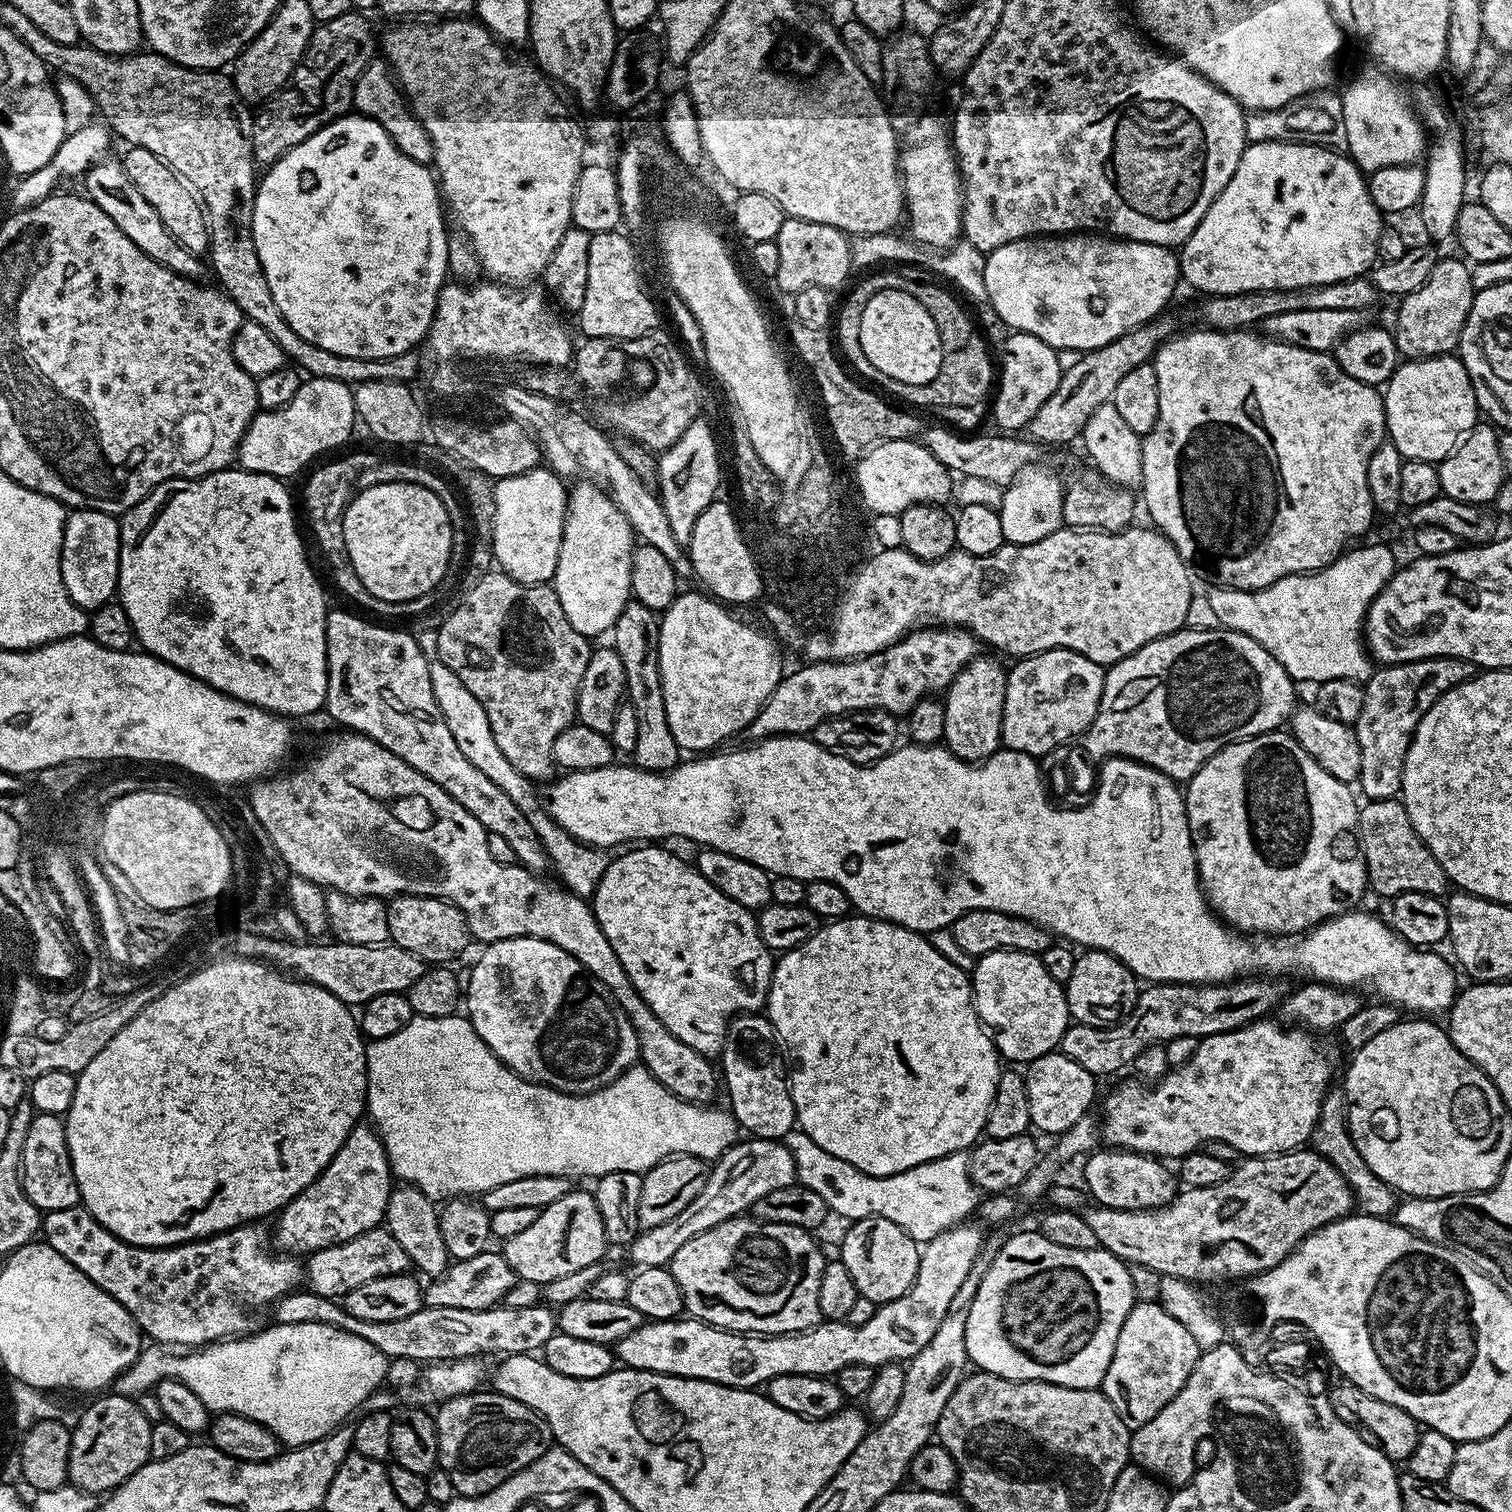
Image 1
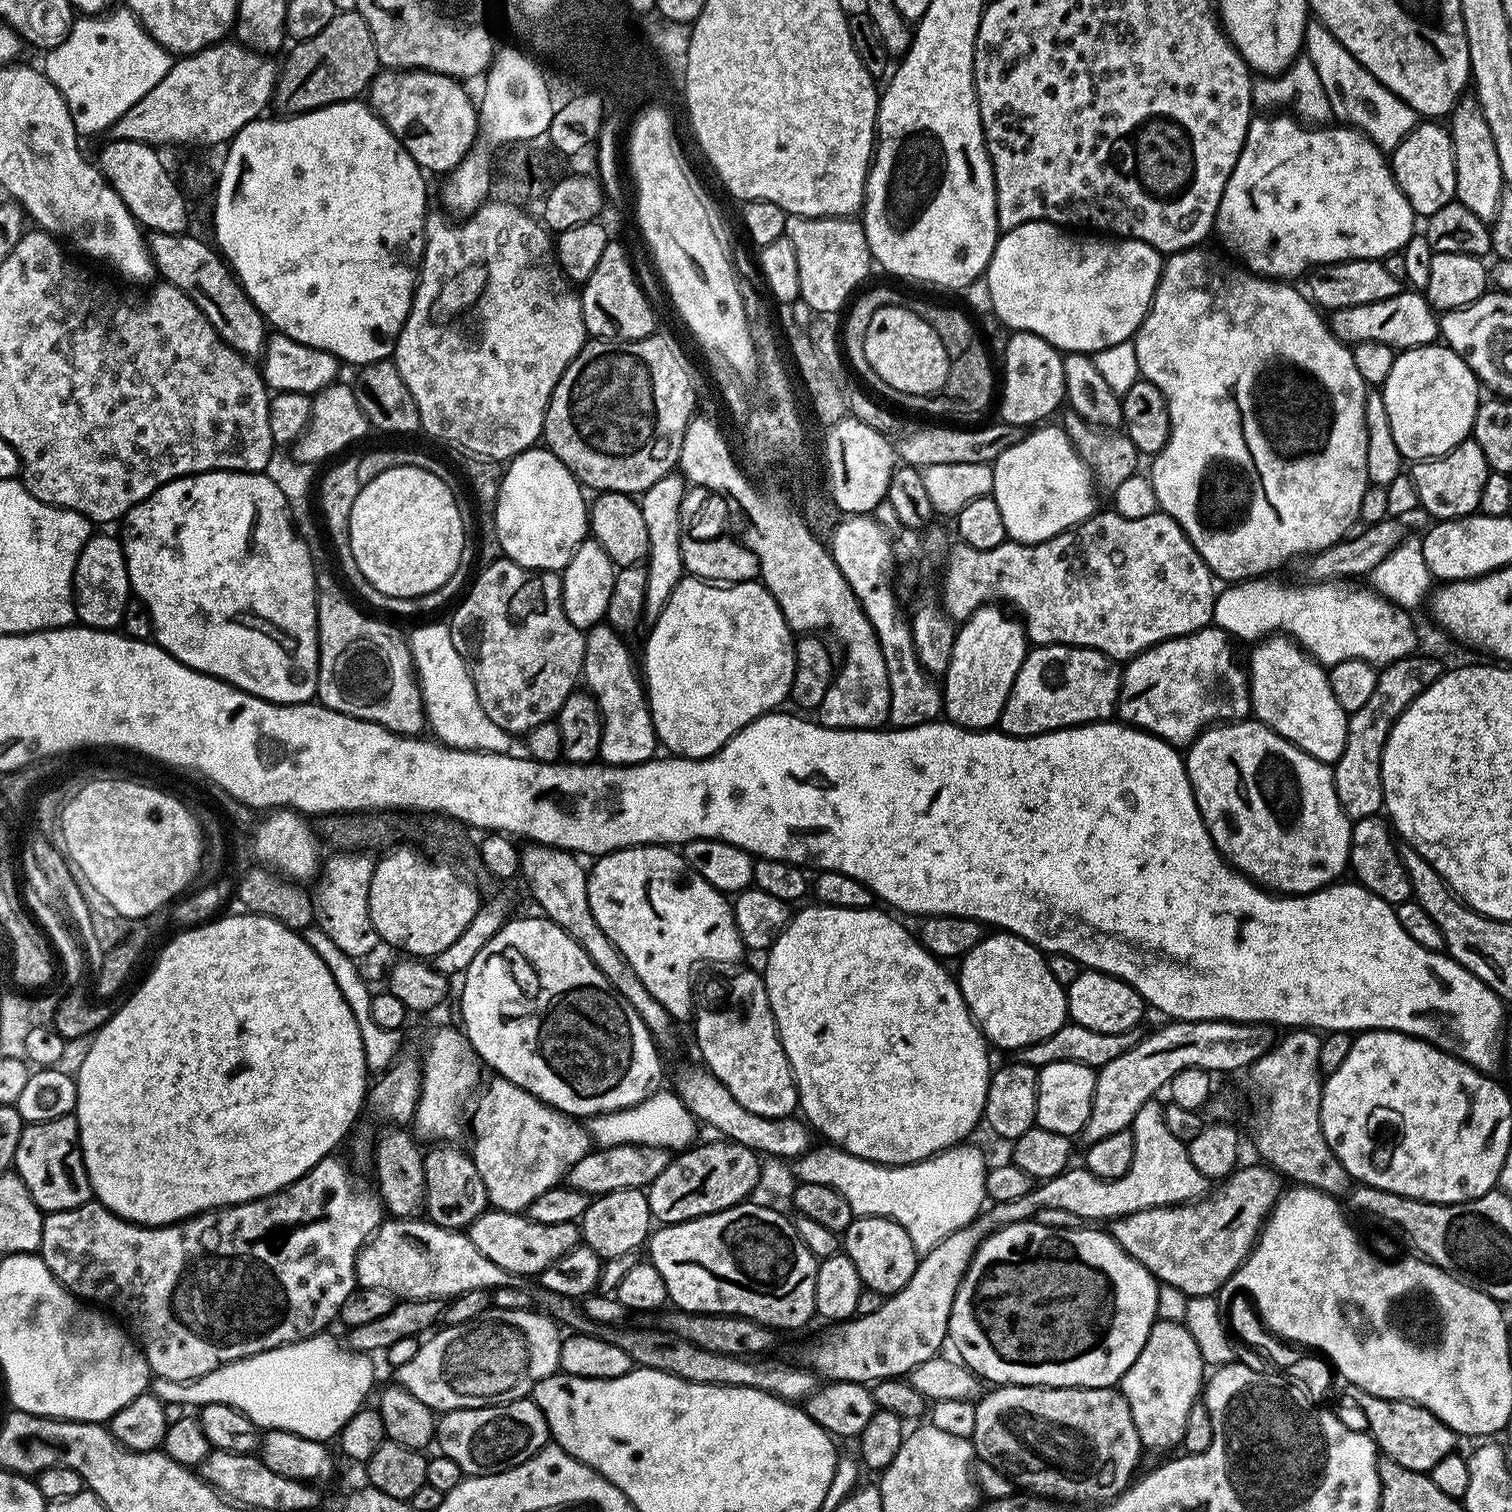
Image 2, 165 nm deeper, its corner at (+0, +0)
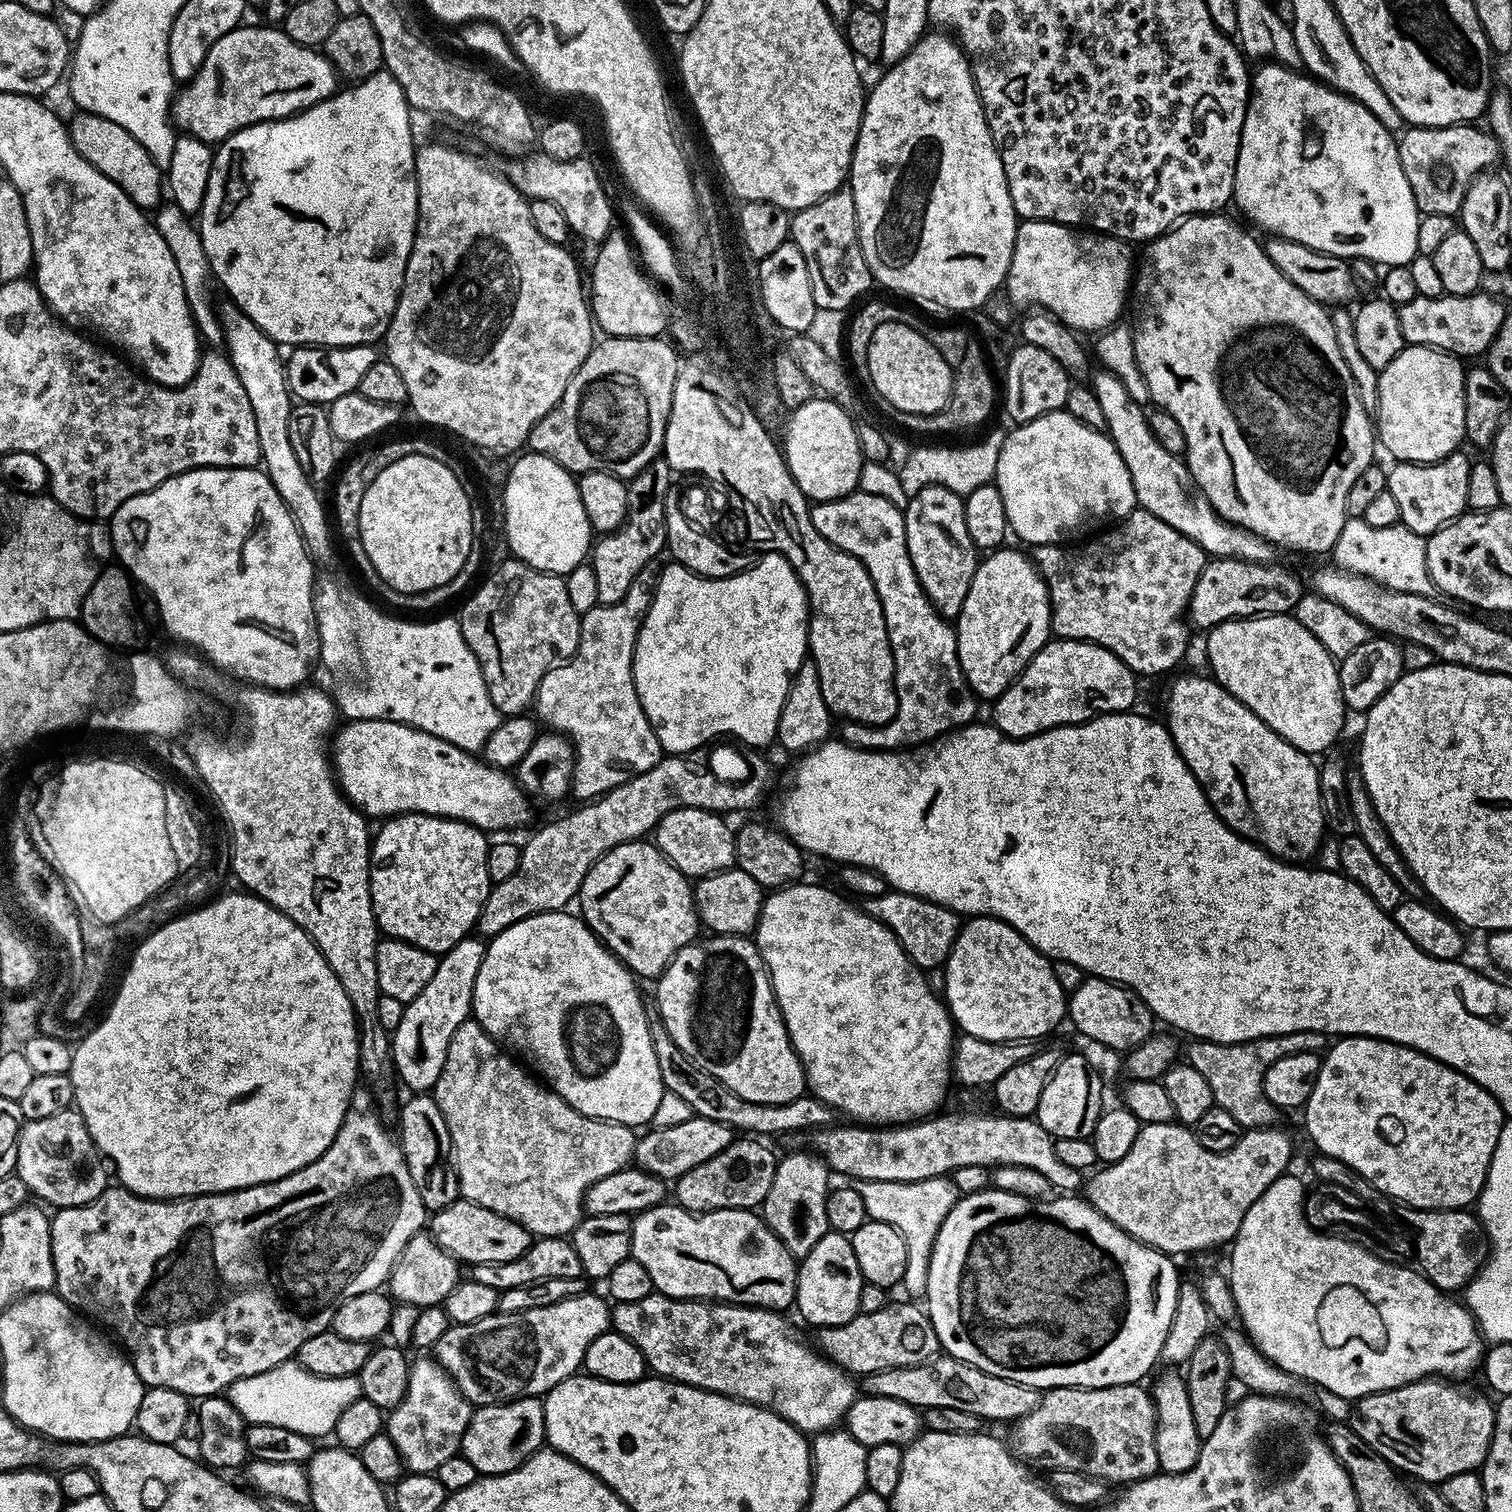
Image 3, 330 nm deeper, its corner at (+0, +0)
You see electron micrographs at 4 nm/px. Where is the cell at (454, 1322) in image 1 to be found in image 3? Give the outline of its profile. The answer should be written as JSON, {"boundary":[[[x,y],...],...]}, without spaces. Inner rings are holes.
{"boundary":[[[655,1290],[638,1302],[613,1303],[610,1308],[611,1327],[642,1350],[645,1365],[657,1377],[771,1408],[805,1434],[831,1432],[857,1400],[857,1381],[808,1345],[784,1316],[771,1308],[679,1300]]]}

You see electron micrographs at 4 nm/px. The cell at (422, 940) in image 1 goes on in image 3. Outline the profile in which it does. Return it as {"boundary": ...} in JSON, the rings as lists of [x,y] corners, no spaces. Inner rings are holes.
{"boundary":[[[401,814],[385,819],[370,844],[371,868],[368,874],[372,909],[381,933],[433,954],[449,952],[458,941],[465,939],[477,927],[490,889],[486,870],[490,840],[484,836],[487,835],[473,824],[446,816]]]}

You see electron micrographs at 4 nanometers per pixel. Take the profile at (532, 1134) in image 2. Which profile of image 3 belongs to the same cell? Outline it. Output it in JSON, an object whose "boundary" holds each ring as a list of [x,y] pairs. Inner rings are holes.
{"boundary":[[[474,1018],[463,1020],[454,1030],[434,1095],[442,1118],[446,1118],[446,1130],[450,1130],[461,1197],[518,1222],[536,1238],[572,1233],[585,1215],[584,1195],[590,1186],[619,1168],[629,1167],[636,1150],[638,1136],[629,1125],[595,1120],[571,1108],[515,1055],[505,1051],[500,1041],[486,1034]]]}

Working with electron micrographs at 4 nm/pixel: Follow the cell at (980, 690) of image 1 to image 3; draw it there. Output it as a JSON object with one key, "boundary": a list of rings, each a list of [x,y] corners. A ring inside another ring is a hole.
{"boundary":[[[1008,547],[989,551],[985,555],[988,557],[985,560],[983,557],[977,563],[976,573],[970,582],[970,590],[960,608],[960,615],[954,620],[957,661],[967,687],[980,698],[1001,696],[1032,661],[1032,657],[1049,643],[1052,632],[1052,601],[1039,568],[1029,557],[1027,560],[1022,553]]]}

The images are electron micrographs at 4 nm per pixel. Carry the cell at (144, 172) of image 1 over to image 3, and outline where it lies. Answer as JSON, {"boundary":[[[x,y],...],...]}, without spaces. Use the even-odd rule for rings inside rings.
{"boundary":[[[80,112],[68,124],[68,133],[82,158],[90,162],[102,174],[109,176],[138,207],[151,210],[160,200],[160,195],[165,195],[166,184],[162,179],[162,170],[150,158],[150,154],[118,122],[110,122],[110,118],[95,116],[92,112]]]}

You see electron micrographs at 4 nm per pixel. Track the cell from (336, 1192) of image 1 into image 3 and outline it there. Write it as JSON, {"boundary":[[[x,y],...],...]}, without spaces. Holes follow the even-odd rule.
{"boundary":[[[465,938],[458,941],[454,947],[443,953],[437,959],[434,978],[422,986],[422,990],[404,1005],[402,1022],[398,1022],[398,1030],[390,1034],[392,1042],[392,1061],[396,1067],[396,1076],[409,1089],[412,1094],[428,1094],[433,1091],[442,1074],[442,1066],[446,1066],[446,1050],[450,1050],[450,1038],[454,1038],[454,1030],[463,1020],[472,1016],[472,995],[474,994],[474,982],[478,978],[480,963],[484,960],[485,941],[480,938]]]}

